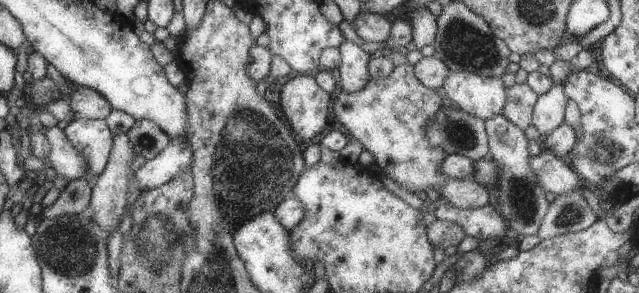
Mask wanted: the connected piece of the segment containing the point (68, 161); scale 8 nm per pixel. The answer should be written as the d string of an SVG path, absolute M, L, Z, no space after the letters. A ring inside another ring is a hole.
M55 125L54 127L44 127L44 136L47 136L51 144L51 153L49 154L49 166L52 166L57 172L57 176L71 181L72 179L86 178L85 162L83 157L71 145L65 132Z

